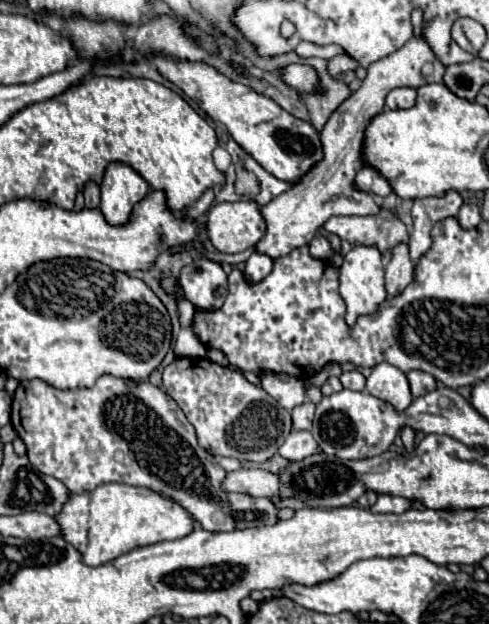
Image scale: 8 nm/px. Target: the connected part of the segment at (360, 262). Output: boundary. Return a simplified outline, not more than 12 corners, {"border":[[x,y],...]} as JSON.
{"border":[[355,246],[339,270],[345,322],[379,310],[381,254]]}

